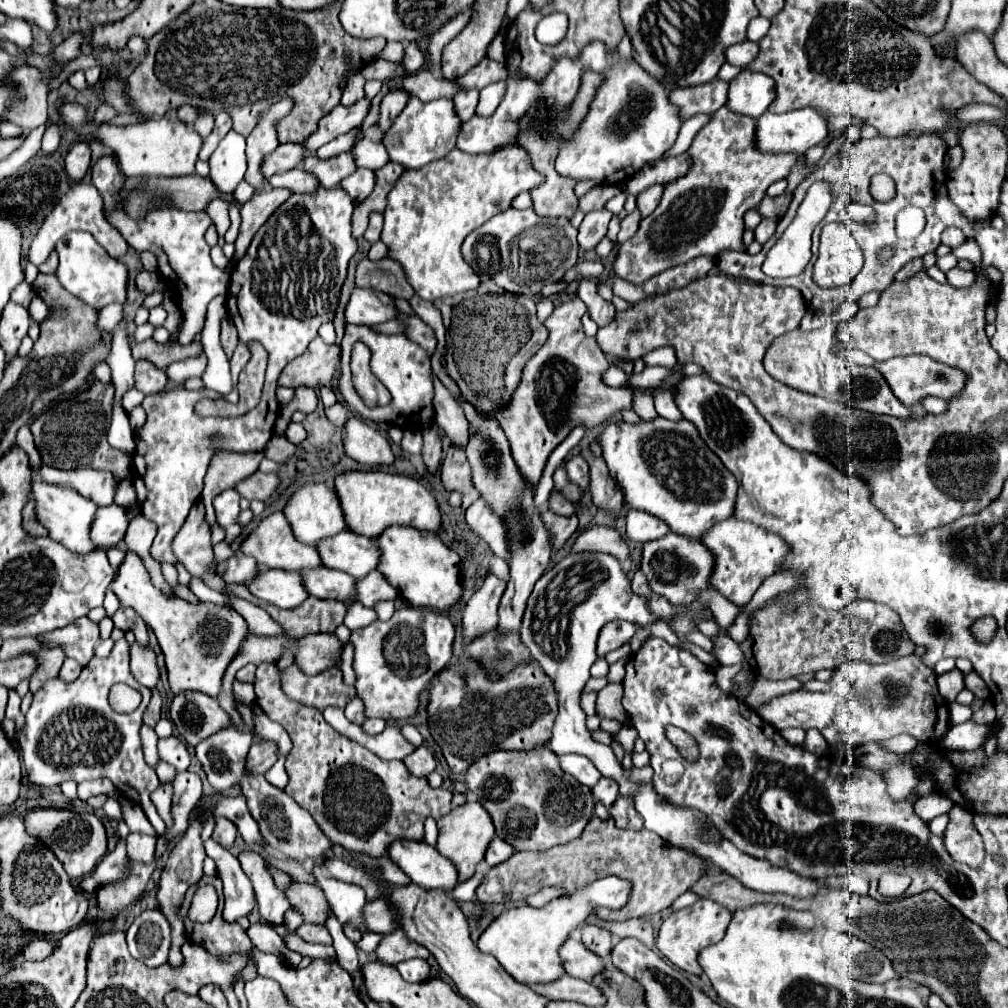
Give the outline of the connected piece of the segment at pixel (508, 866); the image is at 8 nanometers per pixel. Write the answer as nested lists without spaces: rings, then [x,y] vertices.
[[[594,815],[576,841],[552,847],[548,851],[516,851],[508,861],[492,867],[482,877],[482,883],[476,889],[476,899],[488,905],[522,901],[544,887],[556,887],[562,889],[564,895],[572,895],[576,889],[606,875],[624,875],[630,879],[634,883],[632,901],[618,909],[618,913],[596,909],[594,915],[602,921],[626,921],[634,917],[650,917],[668,909],[682,893],[686,893],[700,877],[706,875],[706,865],[688,851],[668,845],[662,837],[656,837],[656,833],[648,833],[646,829],[618,829],[612,817],[600,819]]]

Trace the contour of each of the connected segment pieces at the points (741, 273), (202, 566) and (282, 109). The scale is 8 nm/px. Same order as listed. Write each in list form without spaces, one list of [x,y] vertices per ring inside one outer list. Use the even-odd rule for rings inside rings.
[[[902,135],[898,139],[888,139],[888,137],[872,137],[872,139],[860,139],[856,143],[850,143],[846,145],[846,165],[842,163],[842,155],[836,155],[832,157],[824,167],[816,169],[806,181],[802,181],[798,185],[798,189],[794,191],[794,199],[786,211],[786,215],[778,221],[778,227],[776,227],[776,233],[770,237],[768,243],[764,243],[762,251],[758,255],[748,255],[748,253],[738,253],[738,251],[724,251],[716,257],[716,267],[726,273],[726,275],[732,275],[732,277],[744,277],[744,279],[750,279],[754,283],[766,283],[766,285],[776,285],[776,287],[796,287],[806,305],[812,309],[812,311],[822,311],[822,313],[832,313],[832,309],[838,309],[844,301],[848,299],[860,299],[864,293],[872,291],[872,289],[880,289],[884,291],[892,281],[894,281],[894,275],[910,261],[926,255],[926,253],[932,253],[938,245],[940,245],[940,235],[946,227],[954,225],[954,227],[960,227],[964,231],[964,235],[968,239],[974,239],[976,233],[984,227],[990,225],[990,221],[982,221],[982,223],[970,223],[968,219],[964,219],[960,215],[960,211],[948,201],[946,197],[946,169],[944,169],[944,155],[946,155],[948,147],[946,147],[946,141],[940,137],[940,135],[918,135],[918,137],[908,137],[908,135]],[[876,173],[886,173],[894,179],[896,183],[896,197],[894,201],[890,203],[876,203],[870,195],[870,179],[872,175]],[[818,181],[824,181],[830,185],[830,189],[834,191],[834,201],[830,205],[830,211],[828,215],[822,219],[822,223],[830,223],[830,221],[840,221],[842,215],[846,213],[846,203],[850,201],[850,197],[854,197],[856,203],[862,203],[862,205],[868,205],[876,211],[876,223],[872,227],[868,225],[860,225],[860,223],[848,223],[856,241],[860,241],[860,247],[864,249],[864,255],[866,255],[866,263],[860,271],[860,275],[846,287],[840,287],[840,289],[820,289],[814,281],[812,281],[812,265],[814,265],[814,257],[812,261],[808,263],[808,267],[792,277],[792,279],[770,279],[762,273],[762,261],[768,253],[768,249],[778,241],[778,237],[784,233],[786,225],[792,223],[794,219],[794,213],[796,209],[800,207],[804,195],[808,193],[810,185],[812,183],[818,183]],[[908,205],[916,205],[920,207],[924,213],[926,213],[926,227],[924,231],[916,237],[916,239],[900,239],[896,235],[896,215],[902,207],[908,207]],[[884,247],[892,247],[894,249],[894,255],[888,259],[888,261],[880,261],[878,259],[878,253],[884,249]]]
[[[202,499],[190,509],[190,515],[186,517],[182,529],[178,531],[172,549],[178,561],[184,563],[184,567],[192,577],[200,577],[210,589],[224,593],[222,591],[222,587],[226,585],[224,579],[210,571],[214,553],[212,553],[210,527],[206,522],[205,509]]]
[[[282,99],[280,103],[271,105],[261,116],[260,123],[256,125],[256,129],[248,135],[248,147],[246,147],[246,155],[248,155],[248,171],[246,171],[246,181],[252,187],[260,187],[264,177],[260,175],[260,161],[264,155],[272,153],[280,143],[276,137],[276,125],[292,110],[292,101],[290,99]]]

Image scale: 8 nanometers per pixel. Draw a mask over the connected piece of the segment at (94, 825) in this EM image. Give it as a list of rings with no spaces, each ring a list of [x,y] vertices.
[[[34,809],[26,815],[26,829],[32,835],[38,835],[40,841],[44,841],[56,857],[62,861],[66,873],[72,879],[84,877],[92,873],[92,869],[98,865],[98,861],[106,855],[106,829],[102,821],[94,813],[76,813],[70,809]]]

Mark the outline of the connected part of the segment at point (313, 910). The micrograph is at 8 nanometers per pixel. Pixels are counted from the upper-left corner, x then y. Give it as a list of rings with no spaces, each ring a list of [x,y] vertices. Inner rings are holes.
[[[318,882],[312,885],[306,883],[296,883],[288,891],[288,901],[294,911],[298,911],[304,917],[304,923],[314,923],[314,925],[326,925],[330,905],[326,901],[326,895]]]

